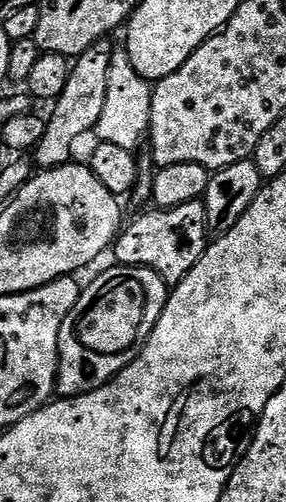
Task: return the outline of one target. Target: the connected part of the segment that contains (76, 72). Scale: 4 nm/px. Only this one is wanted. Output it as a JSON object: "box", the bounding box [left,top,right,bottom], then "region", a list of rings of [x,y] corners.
{"box":[32,40,112,170],"region":[[[109,40],[98,41],[88,51],[81,53],[71,64],[68,83],[64,95],[53,102],[46,122],[44,137],[32,150],[32,161],[39,170],[55,169],[61,165],[71,164],[74,144],[85,133],[99,128],[104,115],[104,99],[108,99],[108,69],[112,63],[112,46]]]}

